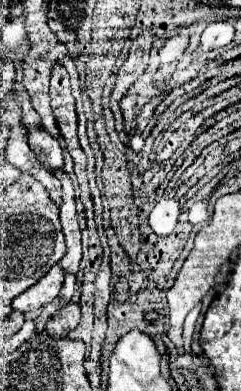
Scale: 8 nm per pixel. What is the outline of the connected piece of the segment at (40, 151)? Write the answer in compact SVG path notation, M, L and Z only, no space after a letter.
M37 127L37 129L29 131L29 145L51 171L55 167L63 165L63 155L61 155L59 141L49 131L45 131L43 127Z

